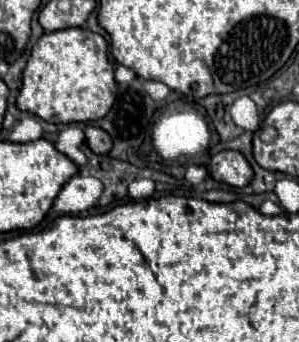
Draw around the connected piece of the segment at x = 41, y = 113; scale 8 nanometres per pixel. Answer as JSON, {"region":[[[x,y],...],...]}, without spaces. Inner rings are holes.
{"region":[[[66,28],[40,36],[24,68],[16,108],[52,124],[104,118],[116,100],[114,68],[108,62],[106,48],[106,40],[88,28]]]}

